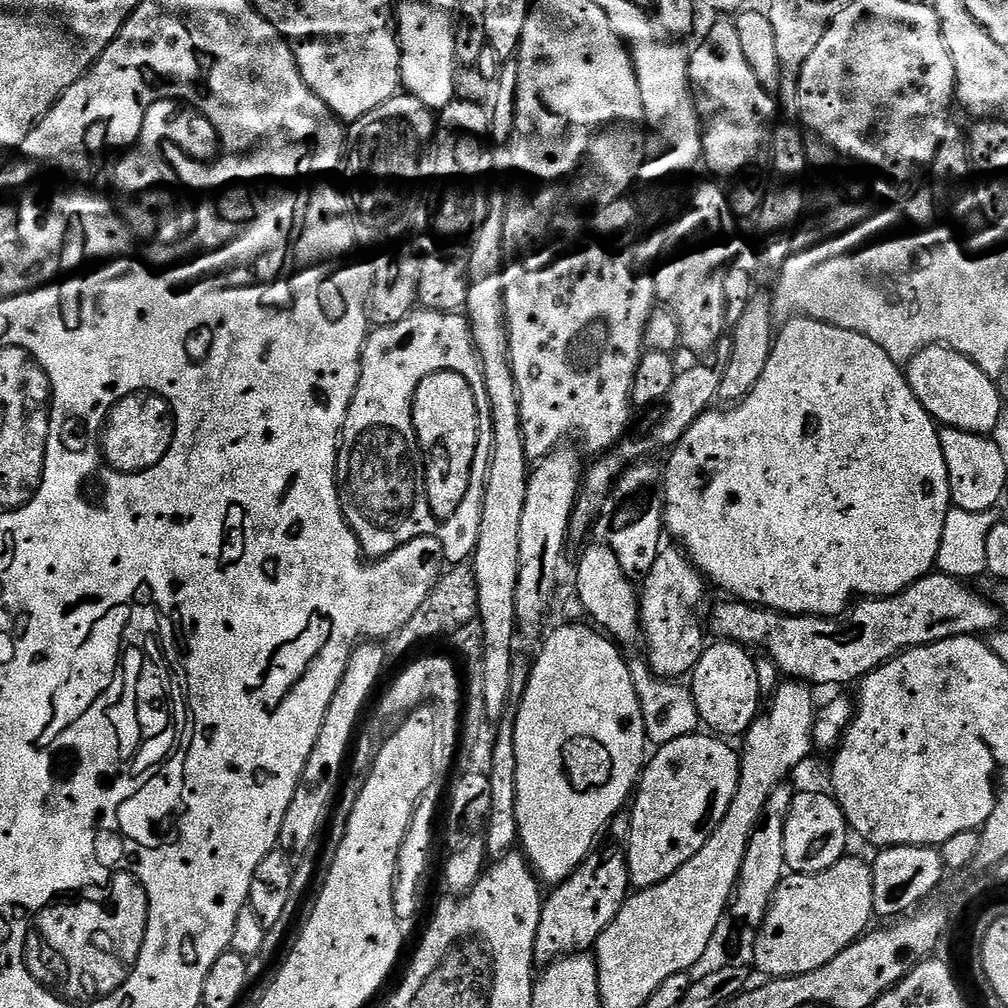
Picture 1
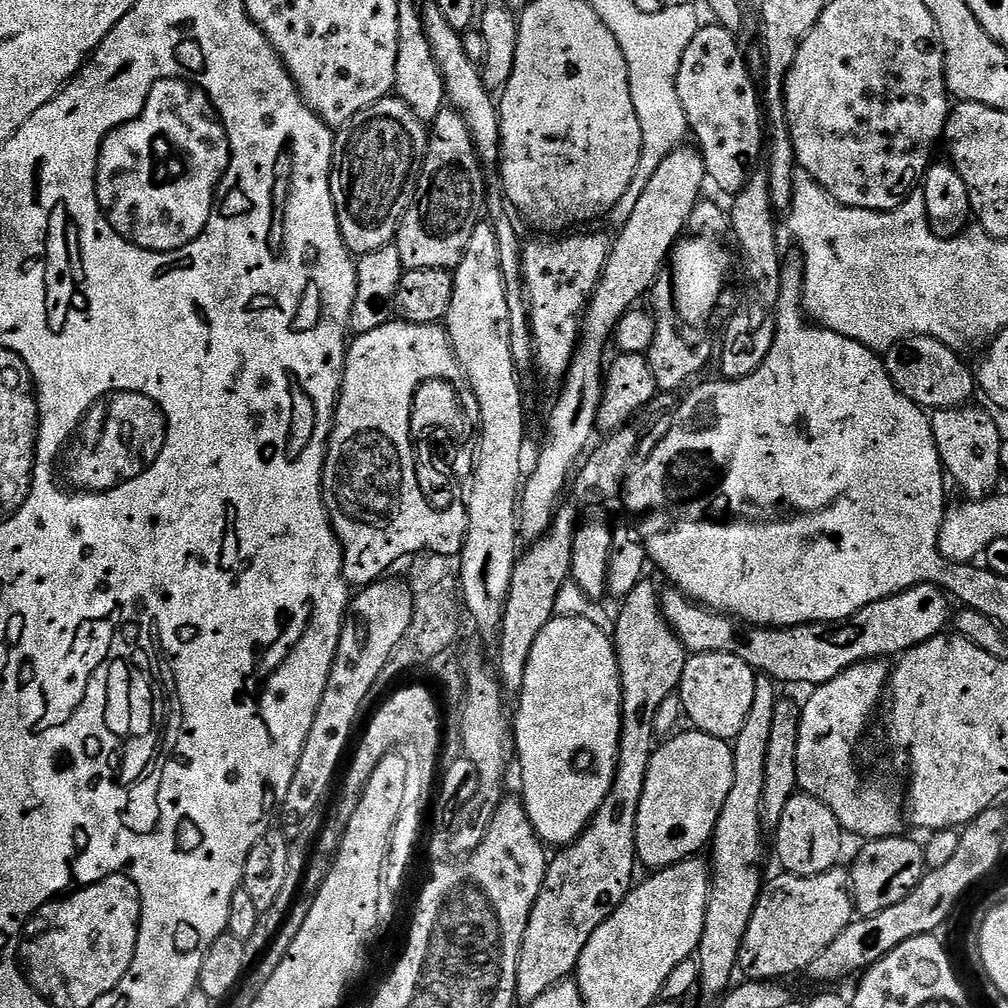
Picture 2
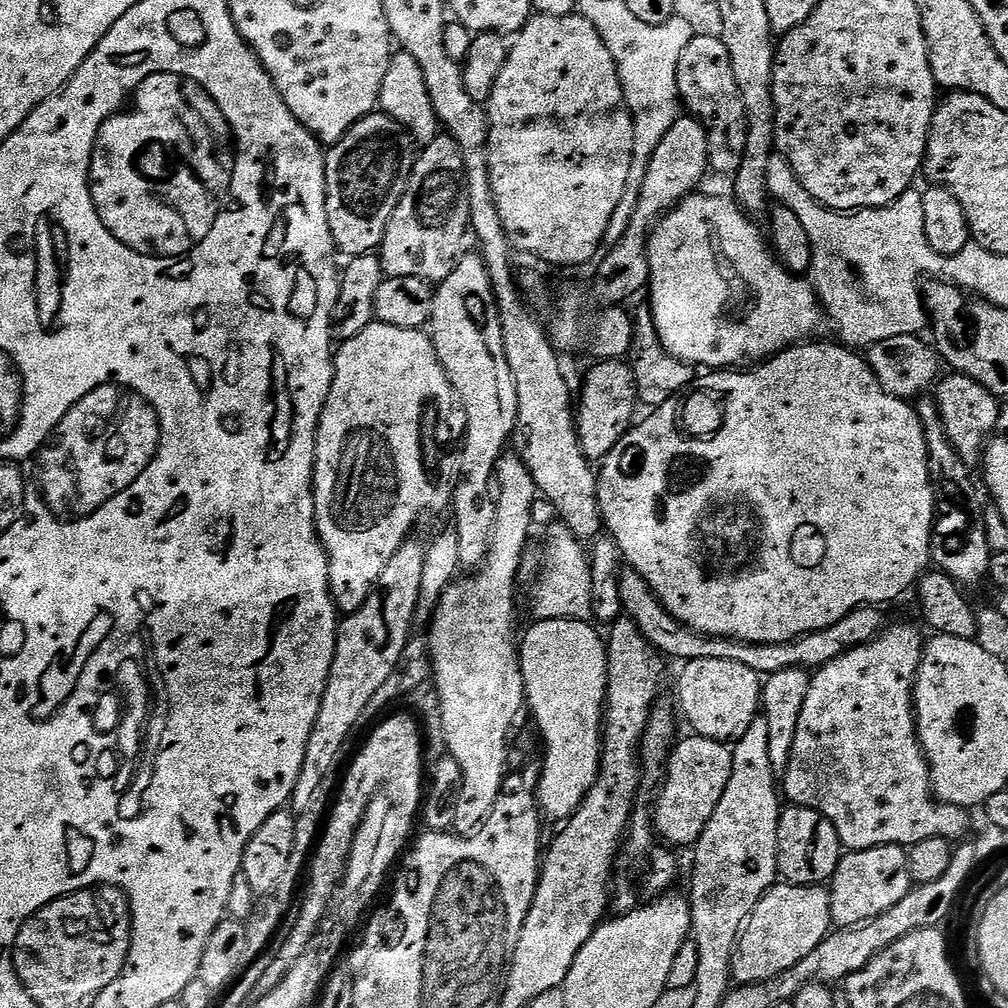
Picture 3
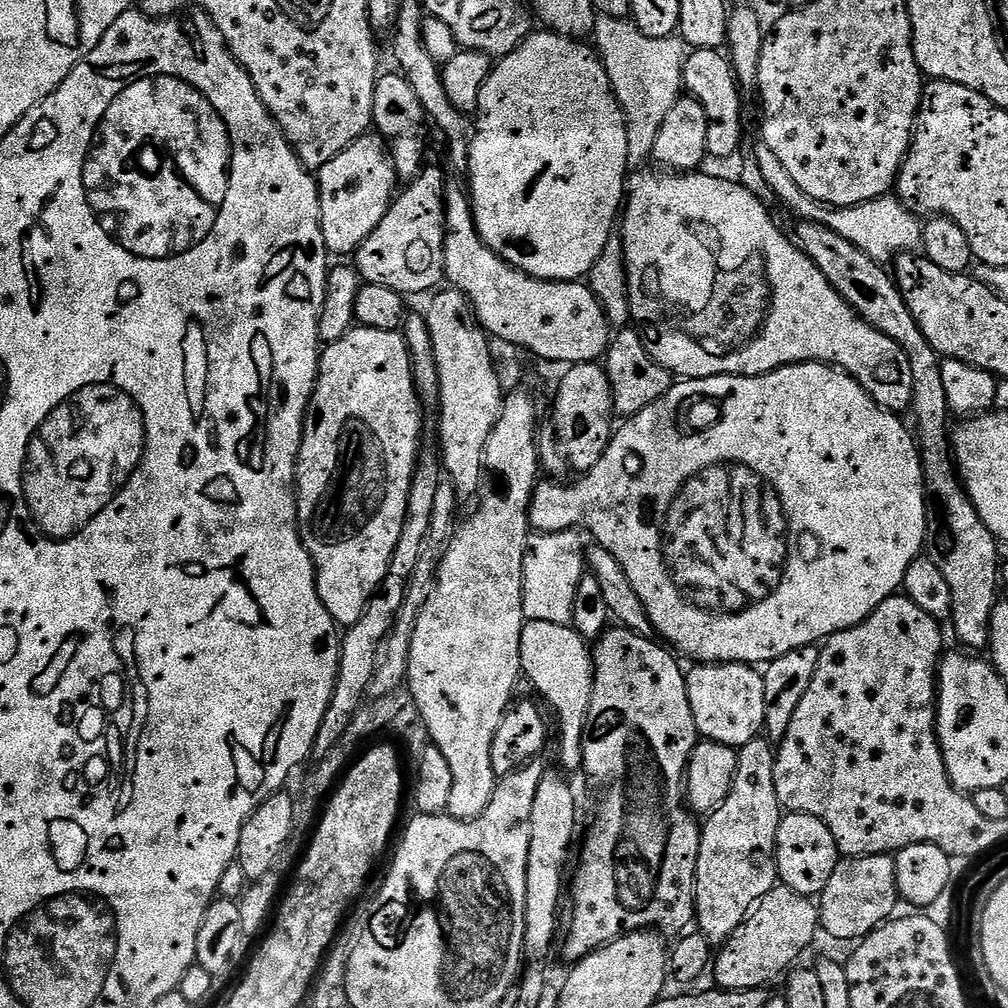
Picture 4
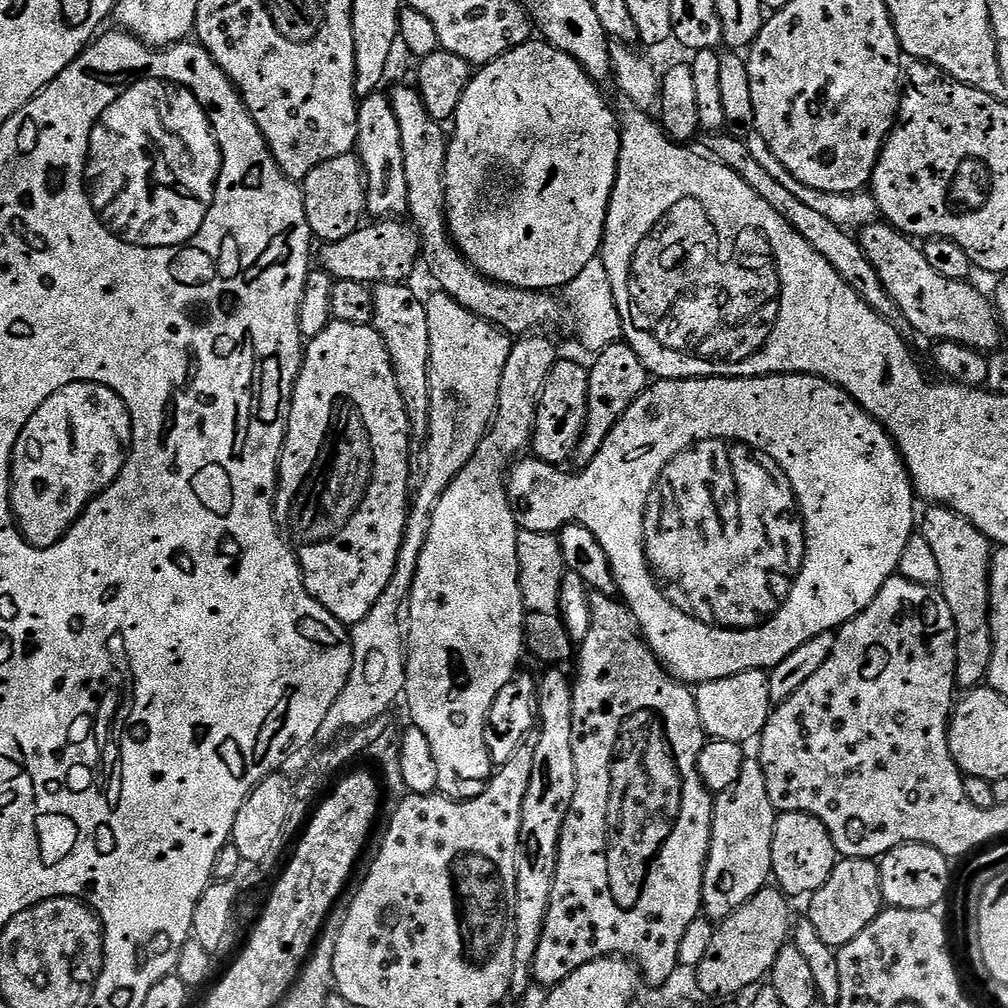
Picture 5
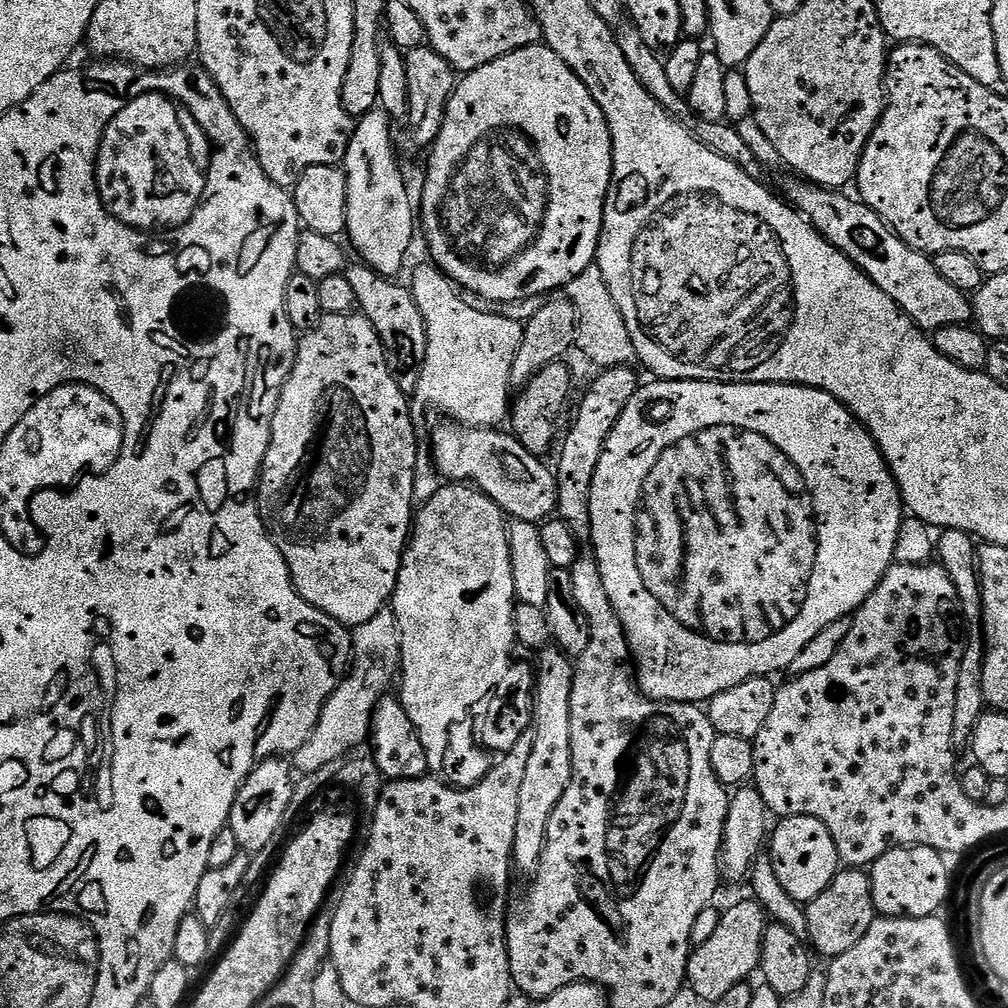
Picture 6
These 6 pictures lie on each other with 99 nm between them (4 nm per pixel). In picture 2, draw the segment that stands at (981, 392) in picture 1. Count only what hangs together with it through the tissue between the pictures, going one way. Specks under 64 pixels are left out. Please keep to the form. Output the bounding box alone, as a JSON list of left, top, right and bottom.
[884,336,976,410]

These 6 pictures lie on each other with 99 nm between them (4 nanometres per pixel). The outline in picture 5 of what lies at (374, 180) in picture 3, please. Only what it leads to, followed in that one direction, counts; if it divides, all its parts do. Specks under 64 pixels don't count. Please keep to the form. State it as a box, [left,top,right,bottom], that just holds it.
[302,154,368,244]

